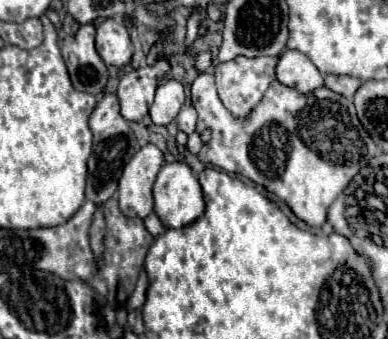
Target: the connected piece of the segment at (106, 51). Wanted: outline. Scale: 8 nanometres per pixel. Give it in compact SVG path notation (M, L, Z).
M107 18L99 22L95 46L105 64L113 64L121 68L131 62L133 46L127 28L119 18Z

